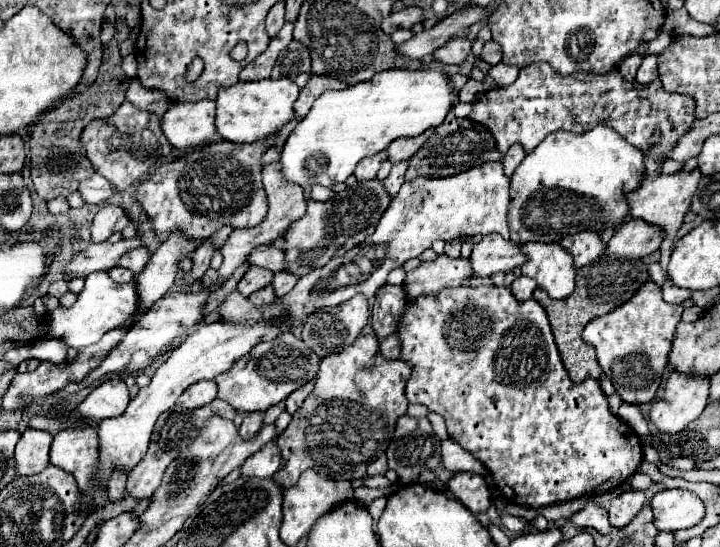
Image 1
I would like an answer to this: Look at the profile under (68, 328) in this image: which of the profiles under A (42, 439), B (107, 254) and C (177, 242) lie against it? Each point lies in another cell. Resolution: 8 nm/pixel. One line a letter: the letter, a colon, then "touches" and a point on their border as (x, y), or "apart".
A: apart
B: touches (95, 271)
C: touches (136, 295)

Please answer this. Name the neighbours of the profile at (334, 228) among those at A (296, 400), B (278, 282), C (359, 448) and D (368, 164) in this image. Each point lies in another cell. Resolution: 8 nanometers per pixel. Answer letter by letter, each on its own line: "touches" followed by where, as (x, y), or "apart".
A: apart
B: touches (291, 272)
C: apart
D: touches (366, 180)

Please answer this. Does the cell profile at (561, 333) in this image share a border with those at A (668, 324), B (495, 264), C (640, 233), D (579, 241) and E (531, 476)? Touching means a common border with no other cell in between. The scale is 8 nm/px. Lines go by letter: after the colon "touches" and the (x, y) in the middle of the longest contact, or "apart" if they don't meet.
A: touches (603, 315)
B: apart
C: touches (622, 257)
D: touches (590, 262)
E: touches (557, 347)

